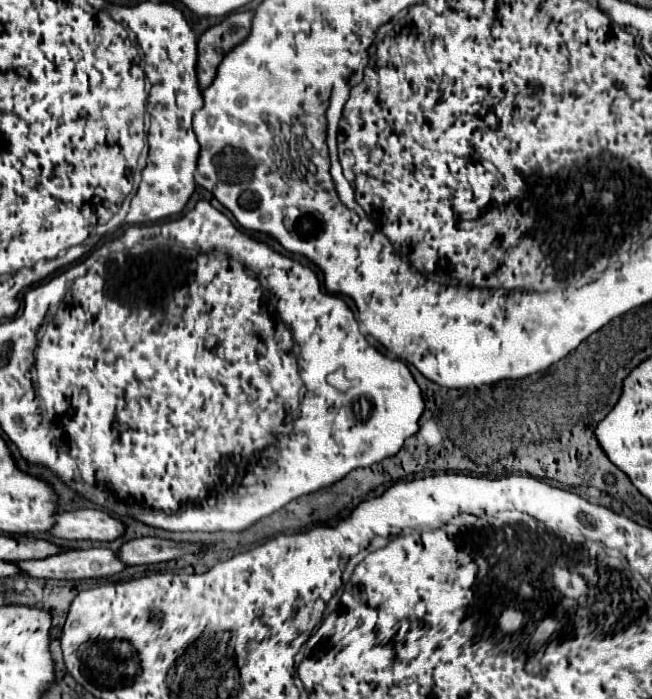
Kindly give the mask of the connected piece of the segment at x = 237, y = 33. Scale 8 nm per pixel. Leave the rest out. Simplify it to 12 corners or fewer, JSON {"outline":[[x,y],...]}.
{"outline":[[253,12],[229,14],[197,42],[197,82],[205,90],[223,56],[251,28]]}

